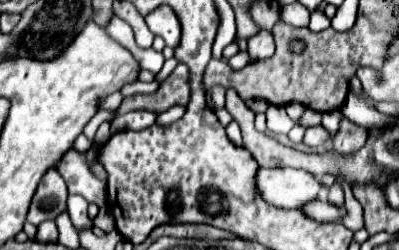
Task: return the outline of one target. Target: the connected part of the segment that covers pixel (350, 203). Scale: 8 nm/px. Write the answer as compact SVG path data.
M339 178L337 182L344 191L345 214L343 224L352 232L356 232L364 227L363 208L354 197L351 186L342 178Z

